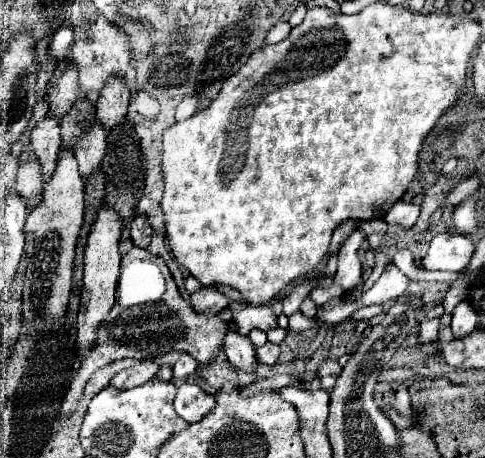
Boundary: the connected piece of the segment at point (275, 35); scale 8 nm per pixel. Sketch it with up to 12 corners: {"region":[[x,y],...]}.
{"region":[[277,22],[265,36],[265,44],[277,44],[291,32],[289,22]]}

